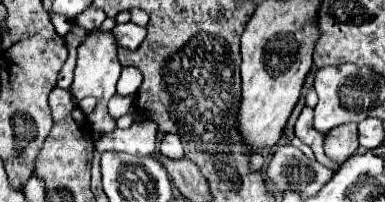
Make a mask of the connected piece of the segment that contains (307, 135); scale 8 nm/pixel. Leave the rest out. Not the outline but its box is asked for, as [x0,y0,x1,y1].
[295,107,339,171]

